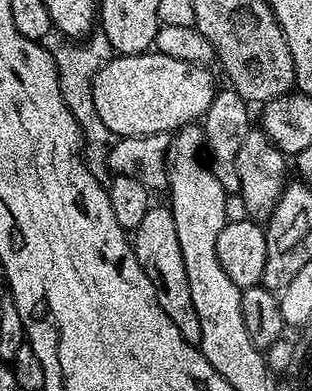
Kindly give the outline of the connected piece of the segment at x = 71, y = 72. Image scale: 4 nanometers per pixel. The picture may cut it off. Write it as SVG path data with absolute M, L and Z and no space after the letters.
M52 32L46 34L41 44L51 53L51 58L55 61L57 76L61 84L61 96L69 112L73 112L73 120L77 120L79 131L83 133L82 155L89 172L97 179L106 179L109 174L107 157L113 145L113 135L109 128L105 128L101 116L97 116L97 108L93 104L93 79L113 57L109 36L101 32L92 32L82 40L72 40L63 34Z

